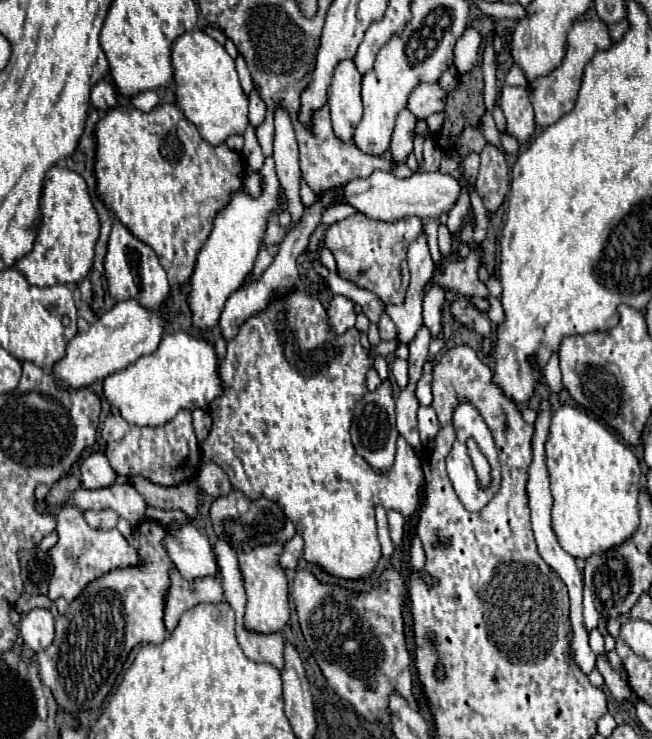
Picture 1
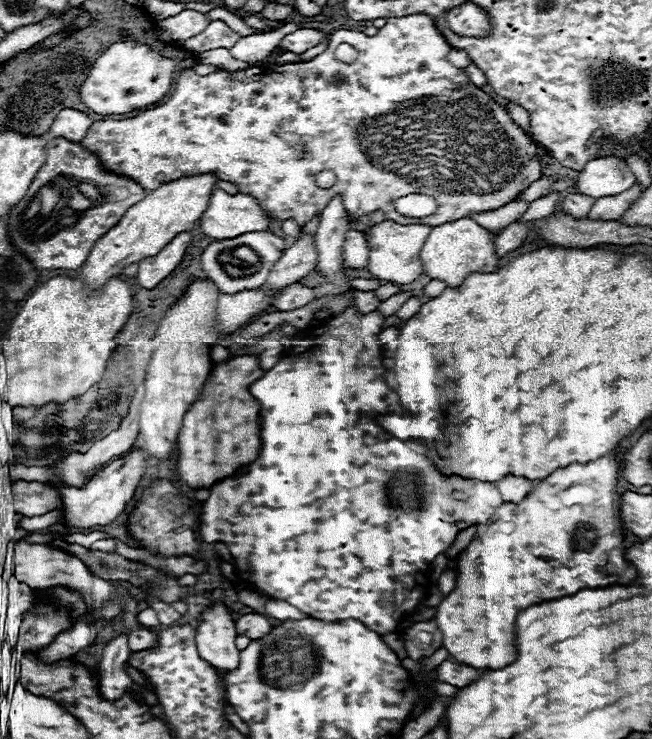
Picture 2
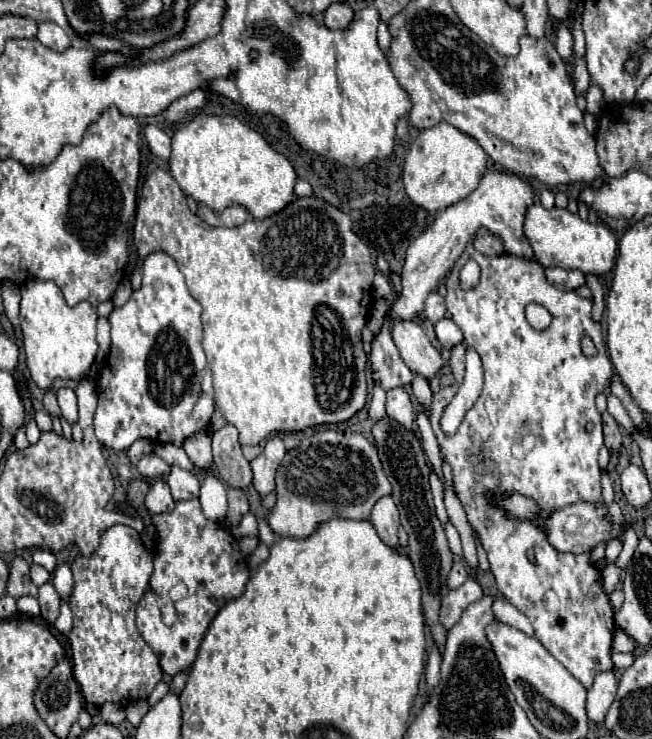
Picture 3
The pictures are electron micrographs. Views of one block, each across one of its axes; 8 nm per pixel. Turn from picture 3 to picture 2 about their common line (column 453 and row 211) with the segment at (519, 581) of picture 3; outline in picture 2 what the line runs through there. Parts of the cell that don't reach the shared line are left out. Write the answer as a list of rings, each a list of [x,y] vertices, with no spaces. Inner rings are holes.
[[[412,14],[412,16],[402,16],[402,18],[388,18],[386,26],[378,30],[376,36],[366,36],[362,32],[354,30],[338,30],[330,36],[328,48],[316,56],[310,62],[298,62],[298,64],[266,64],[266,66],[254,66],[238,72],[226,72],[218,70],[208,76],[198,76],[192,68],[180,70],[180,76],[174,82],[174,88],[168,94],[168,100],[162,102],[156,108],[144,110],[132,118],[126,120],[96,120],[92,122],[88,134],[82,140],[82,146],[90,150],[92,154],[98,154],[98,160],[102,162],[104,170],[114,170],[114,174],[122,174],[124,178],[134,178],[140,186],[146,186],[146,190],[156,190],[160,184],[176,180],[180,176],[190,176],[190,174],[204,174],[204,172],[214,172],[220,180],[234,182],[240,192],[254,196],[260,206],[270,214],[272,220],[288,220],[294,218],[300,226],[306,224],[314,214],[320,214],[322,208],[334,198],[342,196],[344,206],[350,216],[360,216],[360,214],[370,214],[374,210],[382,210],[388,220],[394,220],[398,224],[424,224],[424,226],[440,226],[442,222],[454,222],[458,218],[466,218],[470,212],[484,212],[484,210],[496,210],[504,204],[508,204],[514,196],[518,196],[522,190],[526,190],[532,182],[540,178],[540,162],[536,158],[536,146],[526,138],[526,134],[510,120],[506,110],[494,102],[488,94],[484,94],[480,88],[474,84],[466,84],[466,74],[462,70],[456,70],[448,62],[448,42],[436,28],[430,16],[426,14]],[[338,44],[350,44],[358,50],[358,58],[354,64],[344,64],[334,60],[334,50]],[[334,76],[342,76],[342,82],[332,82]],[[320,170],[332,170],[336,174],[336,184],[332,188],[318,188],[314,178]],[[406,194],[430,194],[438,202],[438,210],[426,218],[406,218],[396,212],[394,200],[402,198]]]

